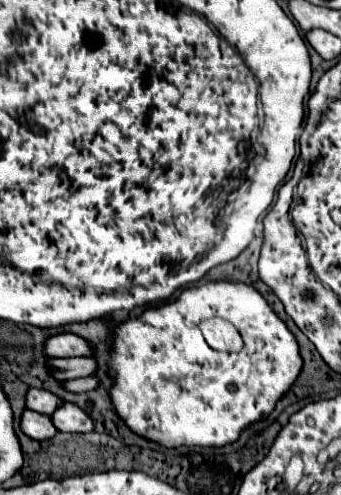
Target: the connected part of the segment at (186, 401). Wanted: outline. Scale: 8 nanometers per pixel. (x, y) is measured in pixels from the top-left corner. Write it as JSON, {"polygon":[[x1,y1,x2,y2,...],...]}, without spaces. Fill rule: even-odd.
{"polygon":[[213,281,201,287,189,287,177,301,161,305,159,309,147,309,139,319,129,319,113,331,111,377,115,383,111,387,111,401,117,415,137,435,165,447,223,447,233,443,243,427,273,411,275,403,299,375,301,363,295,337,259,295,259,291,243,283],[209,317,223,317,237,327,245,341,241,353,221,353,207,345,199,329,199,321]]}

